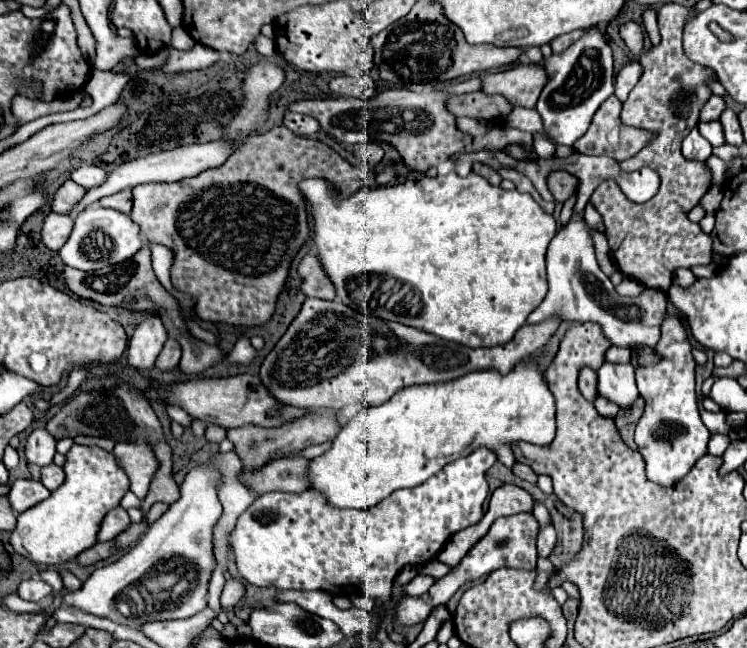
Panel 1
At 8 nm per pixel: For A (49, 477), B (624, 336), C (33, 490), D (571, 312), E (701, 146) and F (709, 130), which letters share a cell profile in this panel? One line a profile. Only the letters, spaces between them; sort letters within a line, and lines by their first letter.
A
B D
C
E
F

